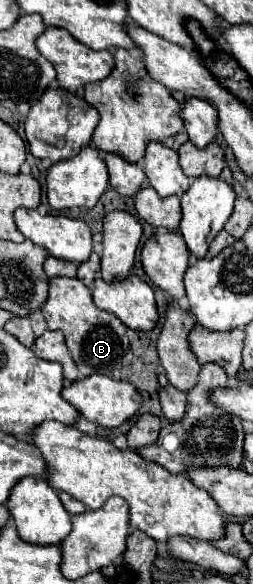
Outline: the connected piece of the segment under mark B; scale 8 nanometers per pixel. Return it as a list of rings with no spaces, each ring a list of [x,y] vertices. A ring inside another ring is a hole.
[[[52,278],[50,294],[46,304],[42,306],[42,314],[50,330],[64,332],[68,350],[80,370],[80,376],[110,374],[114,368],[122,366],[122,356],[130,348],[126,326],[114,314],[96,308],[88,286],[84,286],[78,278]]]

